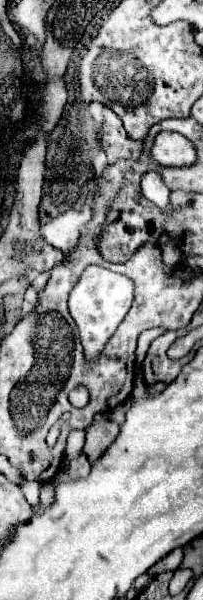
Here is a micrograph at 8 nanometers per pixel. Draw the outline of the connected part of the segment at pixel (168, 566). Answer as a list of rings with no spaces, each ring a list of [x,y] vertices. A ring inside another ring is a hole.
[[[176,548],[176,550],[172,550],[170,554],[166,554],[162,560],[158,560],[158,562],[148,570],[148,574],[150,574],[150,576],[156,576],[156,574],[166,572],[166,570],[178,570],[180,562],[182,562],[182,550]]]

